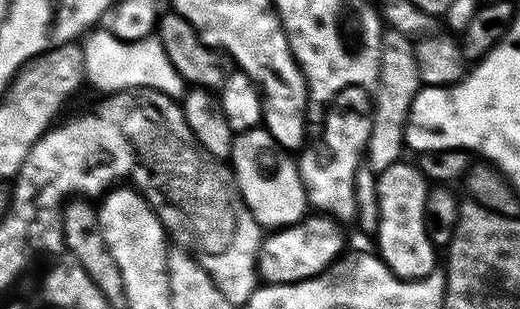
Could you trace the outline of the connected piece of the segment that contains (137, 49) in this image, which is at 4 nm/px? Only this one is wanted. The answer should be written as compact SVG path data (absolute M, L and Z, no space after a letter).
M96 28L83 39L84 77L87 85L100 92L119 92L143 88L157 90L173 100L183 99L186 93L184 77L170 64L170 56L164 51L159 37L149 36L128 42L120 39L111 29Z

